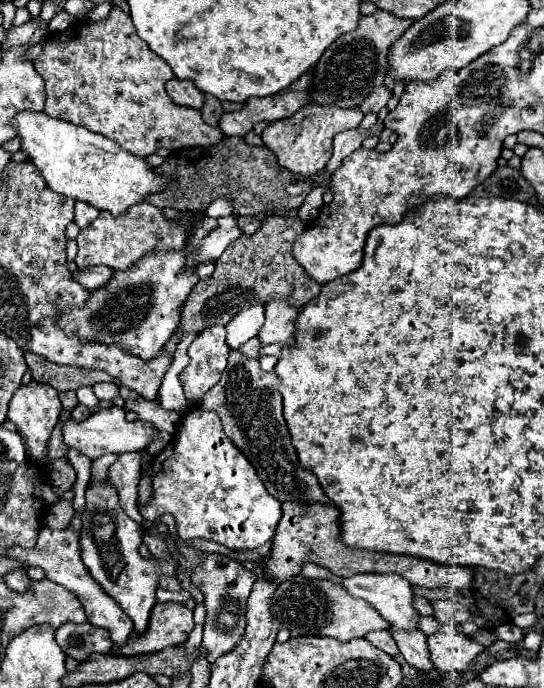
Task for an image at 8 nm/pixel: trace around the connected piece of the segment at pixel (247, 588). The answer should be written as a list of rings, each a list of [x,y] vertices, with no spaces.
[[[210,553],[202,557],[202,563],[192,573],[192,583],[200,587],[204,593],[204,605],[206,605],[206,623],[204,623],[204,641],[202,645],[208,651],[208,661],[218,659],[220,655],[232,651],[236,647],[240,635],[244,633],[244,611],[246,611],[246,599],[252,591],[252,585],[256,581],[256,573],[246,571],[240,563],[232,561],[226,555]]]

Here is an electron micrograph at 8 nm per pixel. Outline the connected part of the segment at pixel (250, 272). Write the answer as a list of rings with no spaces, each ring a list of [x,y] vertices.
[[[266,215],[254,235],[242,235],[238,243],[226,247],[220,259],[216,259],[216,271],[206,279],[200,279],[184,303],[180,337],[186,333],[198,335],[210,325],[226,325],[238,311],[252,303],[266,303],[268,297],[284,297],[294,307],[304,307],[310,299],[314,299],[322,285],[316,283],[292,255],[292,245],[304,229],[306,225],[298,217]]]

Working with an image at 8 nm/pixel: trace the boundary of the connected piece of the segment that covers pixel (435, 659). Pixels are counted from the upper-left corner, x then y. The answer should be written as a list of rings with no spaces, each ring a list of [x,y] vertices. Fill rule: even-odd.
[[[452,631],[452,633],[434,633],[428,637],[430,661],[438,671],[464,671],[470,661],[484,651],[474,639]]]

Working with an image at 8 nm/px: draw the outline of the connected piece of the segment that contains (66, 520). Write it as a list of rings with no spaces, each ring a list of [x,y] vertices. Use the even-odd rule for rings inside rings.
[[[60,499],[56,505],[52,505],[48,511],[46,511],[46,517],[44,517],[44,523],[46,527],[50,529],[66,529],[70,525],[70,519],[74,517],[74,507],[72,507],[72,501],[64,501]]]

